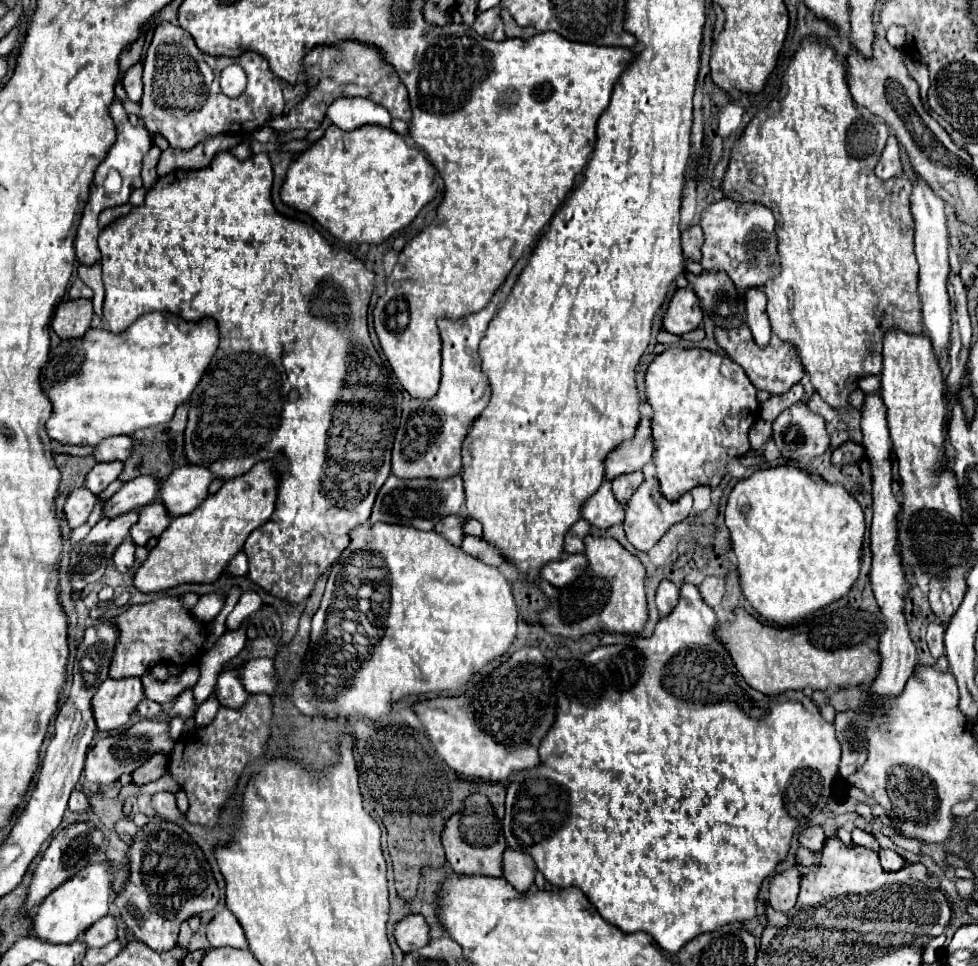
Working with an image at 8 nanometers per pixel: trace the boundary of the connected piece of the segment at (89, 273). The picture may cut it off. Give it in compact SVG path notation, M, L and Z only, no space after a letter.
M96 260L96 262L94 262L94 264L90 264L90 266L80 264L80 266L78 266L78 276L80 276L80 280L82 280L86 286L90 286L90 288L92 288L92 292L94 292L94 298L92 298L92 302L94 302L94 312L96 312L98 316L102 316L104 286L102 286L100 262Z

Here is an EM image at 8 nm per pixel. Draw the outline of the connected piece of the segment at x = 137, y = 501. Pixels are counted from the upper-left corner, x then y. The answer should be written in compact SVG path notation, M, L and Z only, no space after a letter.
M138 476L126 482L104 506L104 514L114 518L130 510L138 510L148 502L156 500L156 492L160 492L162 480L154 476Z

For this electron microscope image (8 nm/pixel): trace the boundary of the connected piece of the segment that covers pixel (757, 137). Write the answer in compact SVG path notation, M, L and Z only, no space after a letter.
M806 38L798 52L794 54L784 78L782 78L780 94L770 102L770 106L762 112L758 112L752 122L746 126L742 138L732 148L732 158L728 172L722 182L722 190L728 198L736 202L756 202L764 204L774 212L776 218L776 234L778 234L778 254L782 270L776 278L768 280L768 284L762 288L768 298L768 318L772 324L772 330L782 338L788 340L796 352L800 352L800 362L804 364L804 372L810 376L816 392L820 398L830 404L834 410L850 412L850 392L856 388L858 380L864 376L878 376L882 372L882 338L890 330L902 330L908 334L922 334L922 312L920 312L920 298L916 292L918 284L918 264L914 256L914 220L910 210L910 194L912 194L912 182L904 176L892 178L892 180L880 180L874 174L874 166L878 162L880 152L884 150L886 138L888 138L888 126L874 114L870 114L864 108L858 108L852 100L846 70L838 62L832 48Z

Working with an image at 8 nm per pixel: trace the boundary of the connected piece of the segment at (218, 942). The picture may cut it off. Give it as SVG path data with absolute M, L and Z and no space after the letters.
M222 910L212 918L212 922L208 924L206 936L212 948L230 946L230 948L248 950L248 940L244 936L244 930L240 928L240 922L230 910Z

